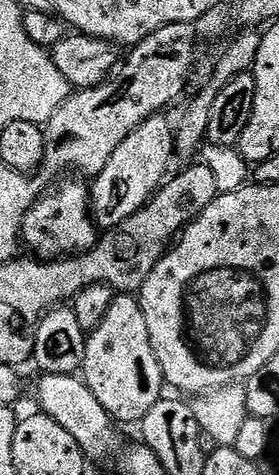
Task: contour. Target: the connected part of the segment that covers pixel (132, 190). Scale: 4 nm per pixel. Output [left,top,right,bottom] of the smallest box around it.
[91,115,174,231]

